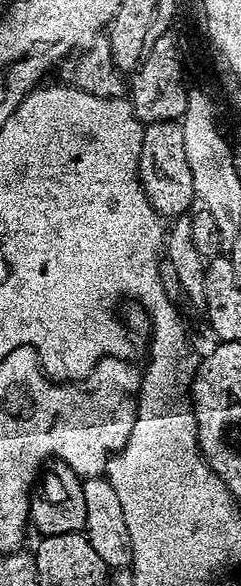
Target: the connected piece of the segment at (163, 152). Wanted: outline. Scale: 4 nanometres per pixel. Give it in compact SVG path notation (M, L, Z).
M158 120L156 124L148 124L143 128L143 137L139 147L138 178L148 202L160 216L178 218L192 211L197 200L193 174L189 170L189 164L179 145L179 132L176 132L166 120Z

